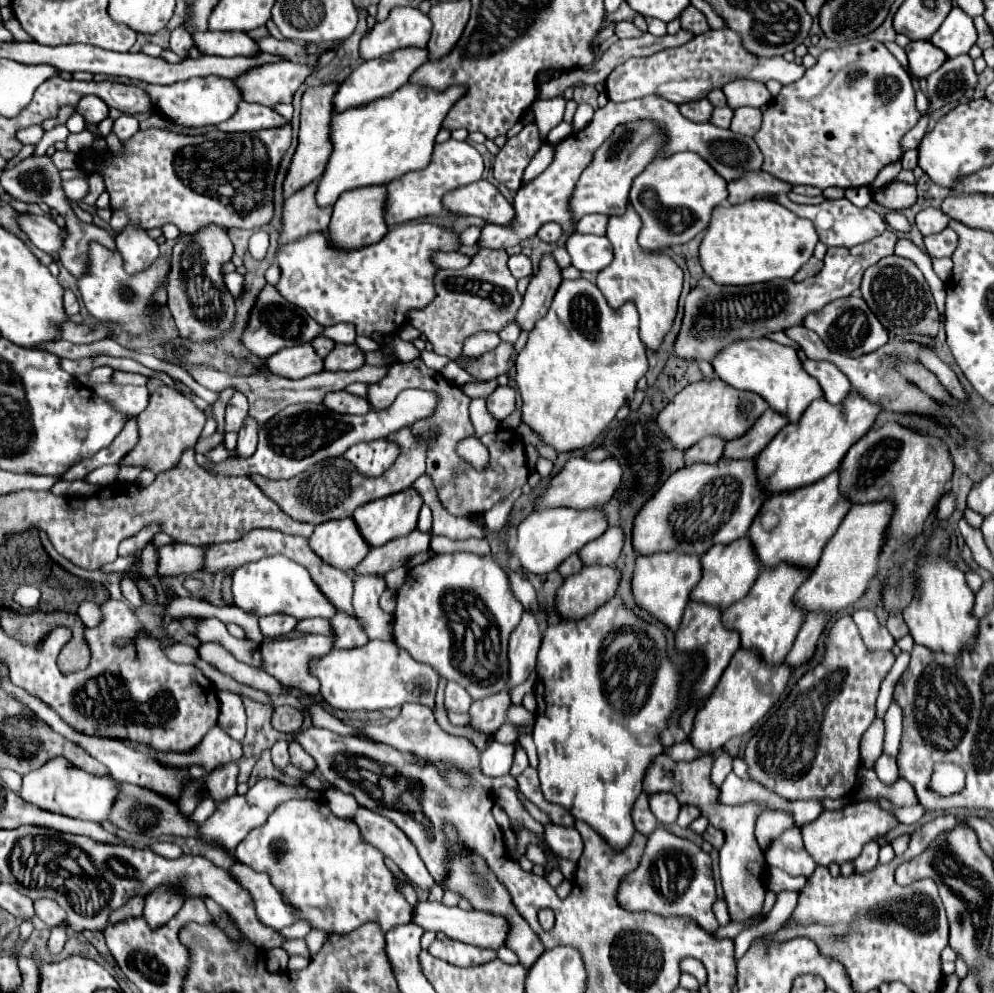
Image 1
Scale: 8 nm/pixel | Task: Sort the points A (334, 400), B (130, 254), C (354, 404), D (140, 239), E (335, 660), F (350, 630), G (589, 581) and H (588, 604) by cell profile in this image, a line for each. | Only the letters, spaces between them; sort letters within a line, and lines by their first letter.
A C
B D
E
F
G H

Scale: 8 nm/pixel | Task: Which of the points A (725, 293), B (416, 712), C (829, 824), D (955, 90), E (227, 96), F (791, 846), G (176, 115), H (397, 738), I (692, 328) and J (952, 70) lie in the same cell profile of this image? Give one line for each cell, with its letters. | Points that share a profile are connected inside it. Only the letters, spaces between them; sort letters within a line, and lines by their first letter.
A I
B H
C
D J
E G
F

